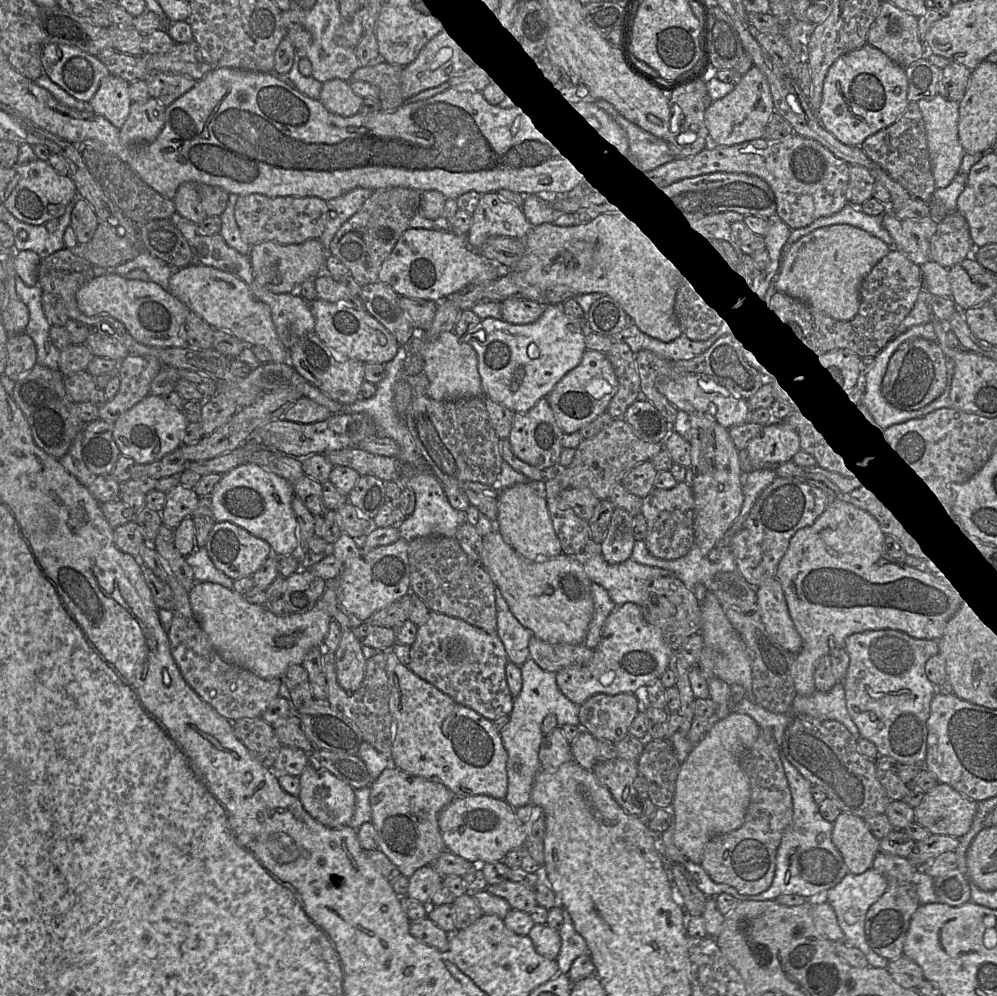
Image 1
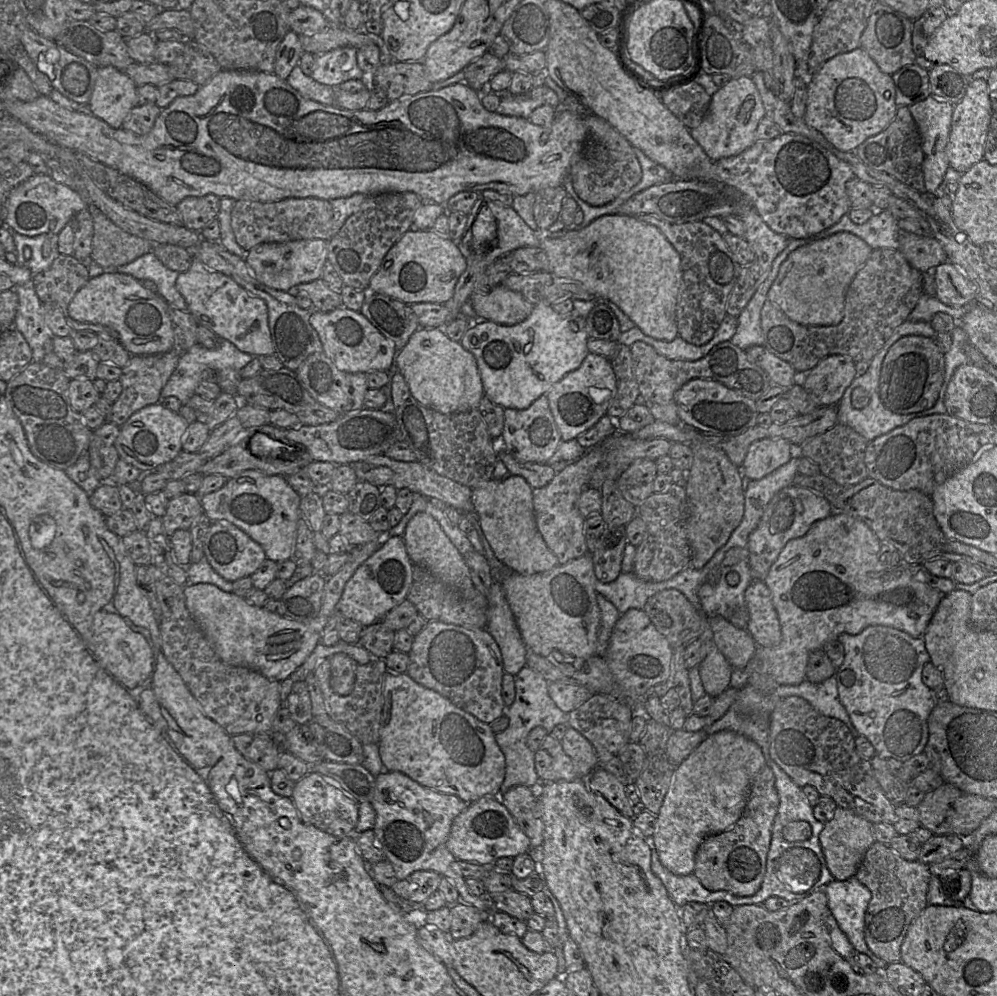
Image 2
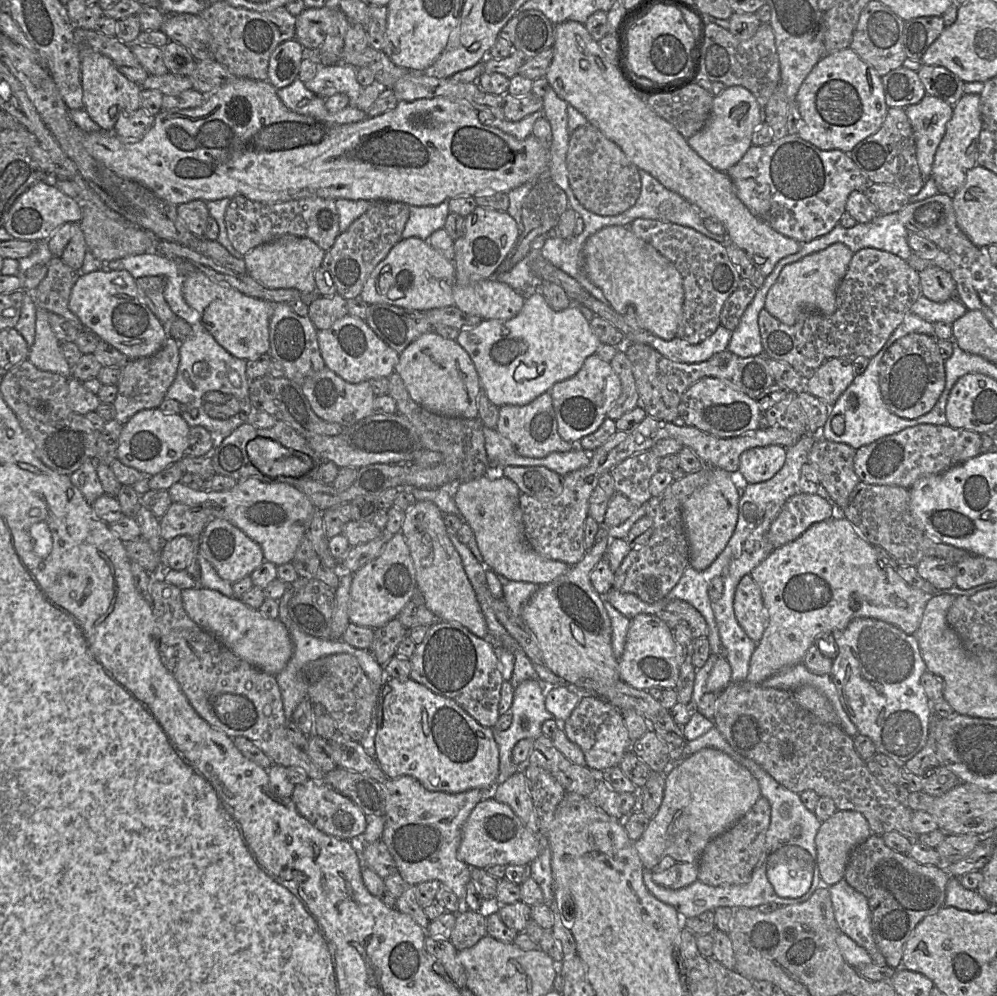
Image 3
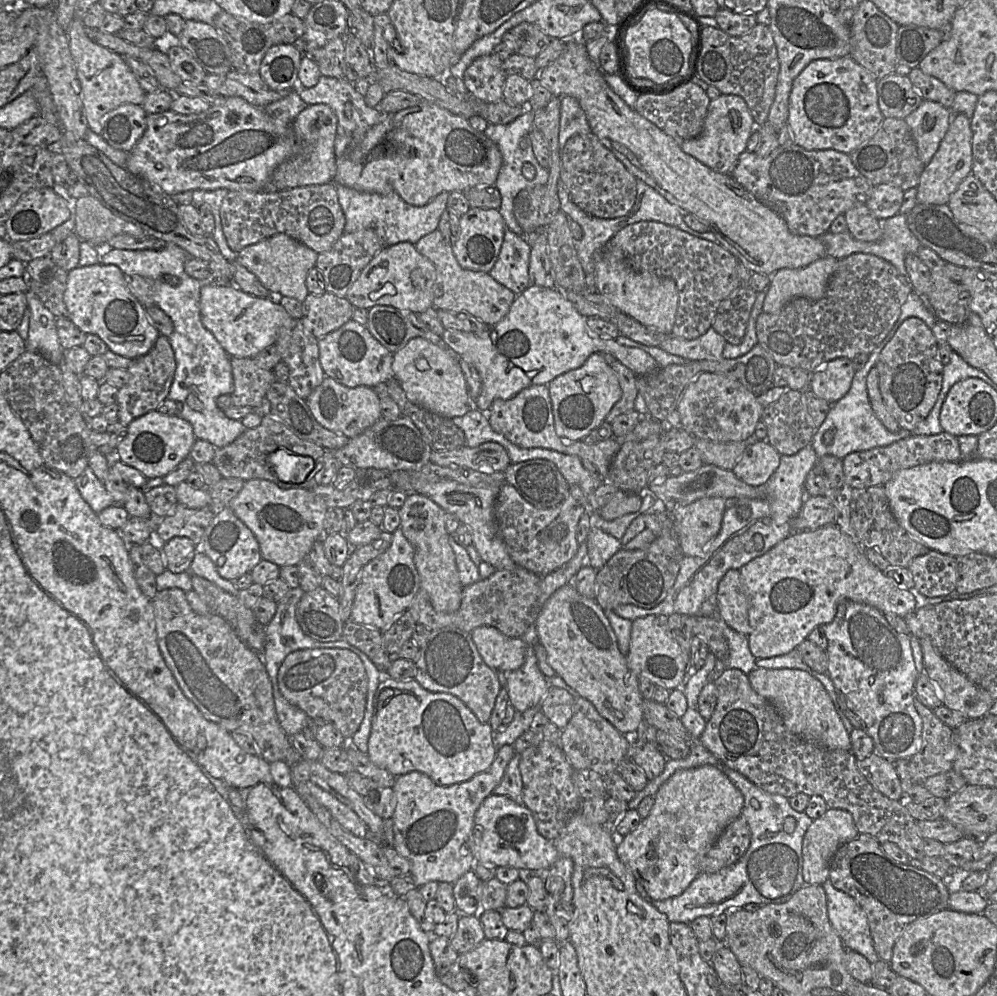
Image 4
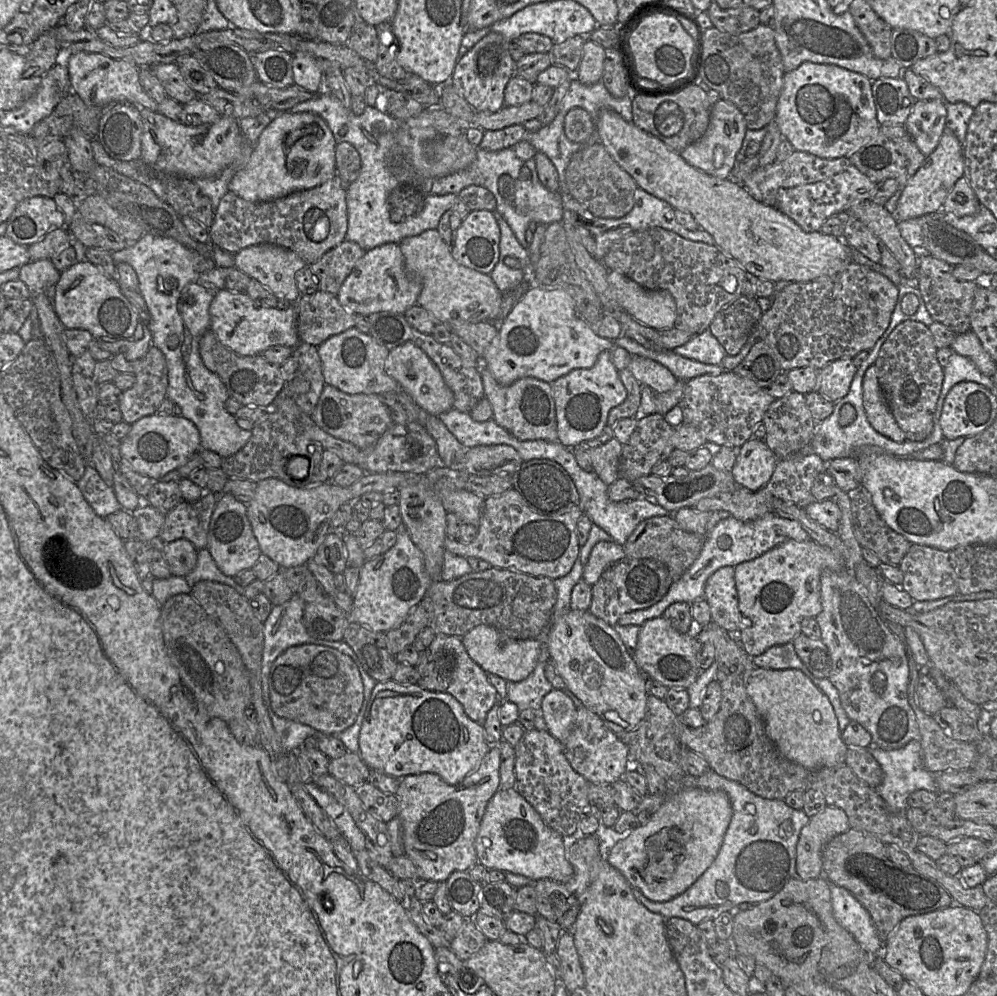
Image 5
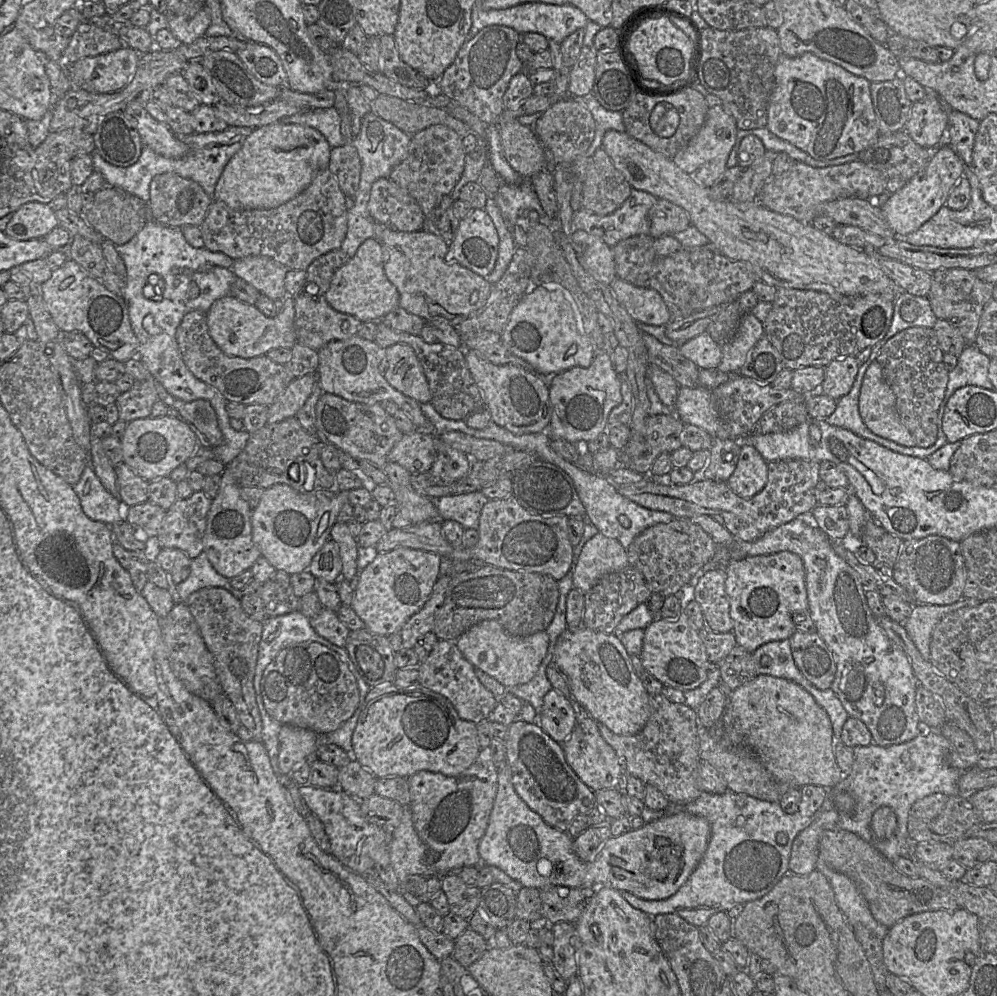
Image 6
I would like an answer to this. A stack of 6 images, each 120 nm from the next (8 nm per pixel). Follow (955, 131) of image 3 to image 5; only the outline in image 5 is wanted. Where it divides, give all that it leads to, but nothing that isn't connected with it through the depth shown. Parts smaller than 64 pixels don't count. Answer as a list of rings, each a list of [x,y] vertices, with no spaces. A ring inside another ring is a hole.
[[[945,128],[935,150],[926,157],[924,163],[902,187],[902,194],[897,202],[893,217],[896,221],[918,218],[942,210],[947,195],[958,179],[964,176],[963,146],[955,134]]]

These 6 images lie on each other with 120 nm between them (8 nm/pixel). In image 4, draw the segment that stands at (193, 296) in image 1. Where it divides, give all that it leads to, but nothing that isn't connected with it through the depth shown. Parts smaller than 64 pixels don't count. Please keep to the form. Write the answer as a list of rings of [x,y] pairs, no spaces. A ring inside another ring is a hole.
[[[208,282],[200,291],[200,314],[209,330],[230,357],[253,358],[275,345],[282,327],[293,327],[295,319],[270,297],[258,298],[243,292],[234,284]]]

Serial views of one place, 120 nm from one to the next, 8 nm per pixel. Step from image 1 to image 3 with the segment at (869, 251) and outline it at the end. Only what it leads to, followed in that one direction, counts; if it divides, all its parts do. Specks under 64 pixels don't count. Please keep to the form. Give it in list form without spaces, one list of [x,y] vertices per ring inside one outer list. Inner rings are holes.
[[[837,242],[786,265],[769,289],[764,308],[780,322],[790,326],[795,324],[801,311],[833,314],[836,310],[837,287],[845,276],[853,255],[845,244]]]

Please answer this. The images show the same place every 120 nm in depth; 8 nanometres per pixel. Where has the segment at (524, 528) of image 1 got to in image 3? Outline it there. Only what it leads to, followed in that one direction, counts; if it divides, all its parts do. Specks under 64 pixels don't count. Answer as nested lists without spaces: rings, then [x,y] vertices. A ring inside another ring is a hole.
[[[485,476],[457,484],[454,501],[464,521],[471,527],[484,562],[497,575],[514,581],[544,585],[565,574],[570,566],[538,554],[525,536],[523,512],[519,505],[520,489],[506,477],[490,480]]]

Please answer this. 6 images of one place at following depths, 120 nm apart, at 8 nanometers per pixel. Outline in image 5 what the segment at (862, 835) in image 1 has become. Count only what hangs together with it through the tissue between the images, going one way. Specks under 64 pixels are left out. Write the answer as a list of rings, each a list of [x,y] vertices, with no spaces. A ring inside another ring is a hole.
[[[827,807],[810,818],[801,830],[796,847],[796,873],[806,881],[819,877],[822,870],[822,852],[834,837],[850,829],[848,816],[840,808]]]

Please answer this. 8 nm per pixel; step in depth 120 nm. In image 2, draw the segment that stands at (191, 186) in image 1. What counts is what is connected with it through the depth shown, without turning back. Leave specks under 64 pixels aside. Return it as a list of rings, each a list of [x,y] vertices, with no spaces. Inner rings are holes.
[[[214,194],[188,196],[177,205],[181,223],[189,230],[199,232],[217,217],[220,208],[220,197]]]

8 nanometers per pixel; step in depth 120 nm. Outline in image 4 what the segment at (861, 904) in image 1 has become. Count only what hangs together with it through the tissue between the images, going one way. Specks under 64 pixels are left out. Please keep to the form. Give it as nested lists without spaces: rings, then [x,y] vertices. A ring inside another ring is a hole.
[[[829,879],[821,885],[827,896],[829,921],[846,949],[861,953],[872,964],[879,961],[867,916],[857,901],[836,889]]]

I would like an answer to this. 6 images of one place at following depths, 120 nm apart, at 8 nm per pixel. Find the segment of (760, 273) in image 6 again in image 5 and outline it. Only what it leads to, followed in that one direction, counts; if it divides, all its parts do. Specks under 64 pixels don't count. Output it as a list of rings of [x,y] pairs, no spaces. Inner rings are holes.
[[[603,108],[599,112],[599,117],[597,121],[597,131],[599,134],[599,141],[603,144],[607,152],[611,155],[613,160],[628,174],[632,176],[636,184],[648,192],[649,194],[668,202],[674,209],[682,210],[690,213],[696,222],[699,224],[700,228],[707,231],[712,235],[715,240],[715,244],[726,254],[735,259],[748,273],[750,277],[760,278],[763,280],[769,280],[772,282],[786,281],[786,282],[810,282],[817,279],[820,276],[826,274],[833,274],[844,270],[847,265],[851,262],[851,247],[849,247],[842,238],[836,238],[834,236],[825,235],[822,232],[805,232],[801,227],[796,224],[791,218],[782,213],[781,211],[762,204],[755,200],[748,191],[743,187],[742,184],[737,183],[732,178],[728,179],[718,179],[716,177],[710,176],[703,171],[700,171],[692,166],[690,166],[680,155],[680,153],[670,150],[660,139],[657,137],[643,131],[638,128],[632,122],[624,120],[620,114],[616,111],[608,108]]]

